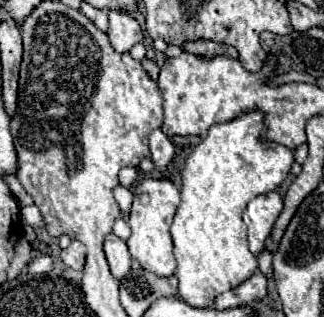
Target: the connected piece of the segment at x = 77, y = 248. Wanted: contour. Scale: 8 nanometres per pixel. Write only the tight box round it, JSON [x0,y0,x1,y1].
[61,240,85,270]

